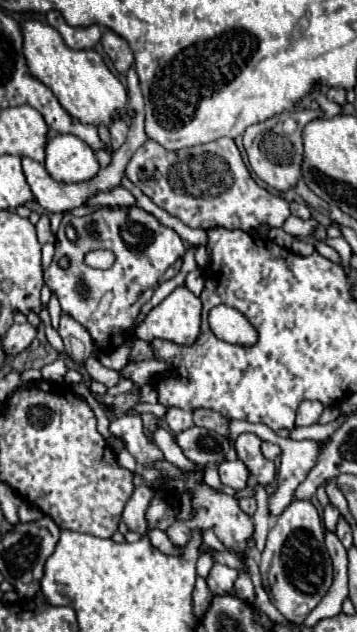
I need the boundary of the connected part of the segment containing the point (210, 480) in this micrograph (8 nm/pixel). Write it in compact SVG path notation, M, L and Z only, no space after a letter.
M211 468L205 469L204 482L212 488L222 490L225 494L229 494L229 496L233 496L233 498L235 498L235 490L231 490L230 487L223 486L223 484L221 484L217 470Z

